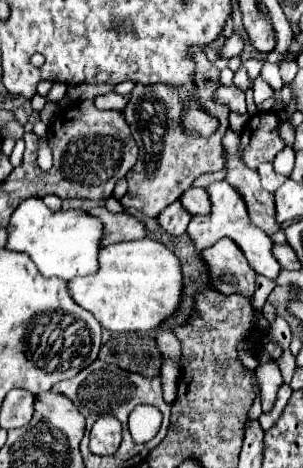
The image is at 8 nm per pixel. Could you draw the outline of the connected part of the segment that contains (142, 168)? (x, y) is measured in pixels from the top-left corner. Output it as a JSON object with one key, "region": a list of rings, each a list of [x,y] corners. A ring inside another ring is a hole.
{"region":[[[136,84],[130,92],[130,100],[122,110],[132,136],[140,148],[136,166],[126,174],[128,192],[120,200],[124,208],[136,208],[148,216],[158,216],[170,202],[182,196],[194,180],[204,172],[216,172],[224,166],[222,138],[228,130],[228,106],[214,104],[214,114],[220,118],[220,128],[210,138],[188,138],[180,130],[182,104],[178,94],[162,84]]]}

